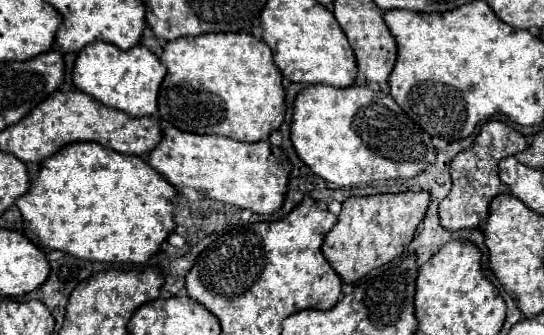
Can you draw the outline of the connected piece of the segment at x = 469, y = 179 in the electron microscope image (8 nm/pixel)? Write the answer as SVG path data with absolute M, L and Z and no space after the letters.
M490 120L482 126L482 132L476 136L474 144L456 154L450 164L450 176L452 176L452 190L448 198L440 204L440 224L446 230L462 230L462 228L478 228L488 218L488 204L498 194L508 194L508 186L502 184L498 178L498 162L502 158L514 156L526 148L526 138L510 128L504 122Z

